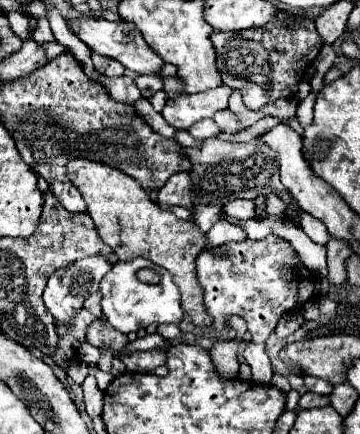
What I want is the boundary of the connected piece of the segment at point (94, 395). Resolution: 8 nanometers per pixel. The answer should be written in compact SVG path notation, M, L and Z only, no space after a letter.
M92 374L84 380L82 390L84 390L84 406L86 406L86 414L88 414L90 418L100 416L100 410L102 410L102 406L104 406L104 394L102 394L102 390L98 388L96 378L94 378Z

